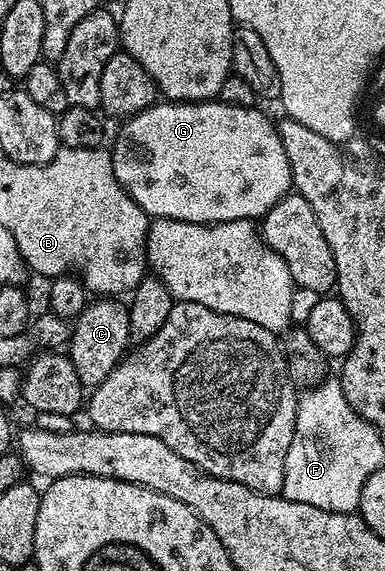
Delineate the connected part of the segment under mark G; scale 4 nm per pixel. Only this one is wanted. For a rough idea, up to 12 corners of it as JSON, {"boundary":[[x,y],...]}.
{"boundary":[[158,101],[111,143],[153,219],[260,220],[293,186],[256,106]]}

